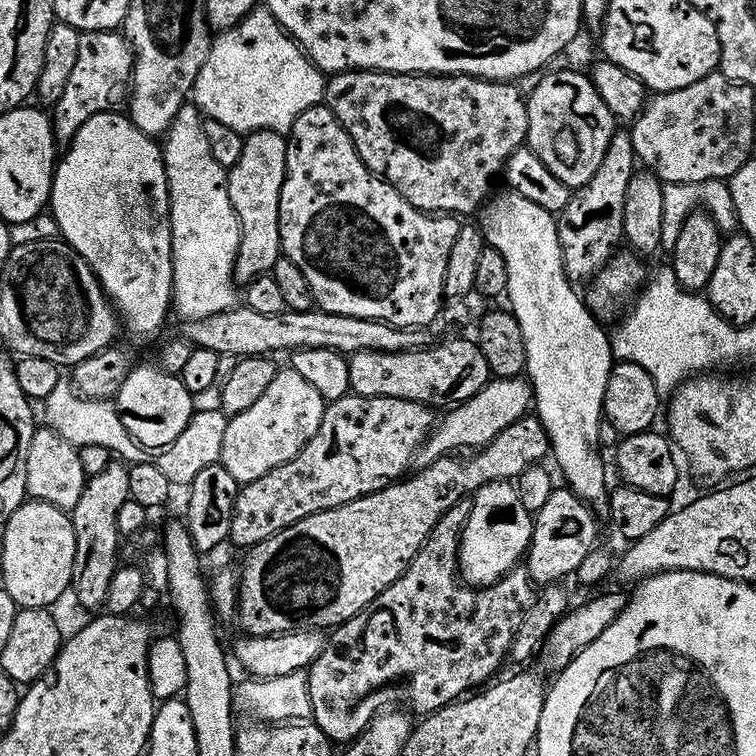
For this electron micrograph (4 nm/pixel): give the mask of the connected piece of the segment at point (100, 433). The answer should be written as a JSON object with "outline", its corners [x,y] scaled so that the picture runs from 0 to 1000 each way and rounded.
{"outline":[[[82,503],[73,513],[71,521],[61,532],[65,562],[101,591],[123,591],[140,594],[169,614],[184,614],[192,610],[192,597],[180,586],[173,570],[165,565],[157,544],[135,529],[110,526],[90,505]]]}

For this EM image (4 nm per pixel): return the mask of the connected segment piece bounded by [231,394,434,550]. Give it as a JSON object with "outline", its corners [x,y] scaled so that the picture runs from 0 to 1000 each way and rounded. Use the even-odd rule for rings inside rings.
{"outline":[[[459,522],[444,530],[429,550],[425,549],[423,567],[418,570],[413,582],[398,591],[397,599],[389,607],[364,619],[361,624],[352,627],[344,635],[337,635],[336,639],[327,642],[311,657],[310,681],[306,684],[306,713],[311,717],[313,714],[323,728],[337,725],[348,714],[356,714],[358,709],[365,709],[373,701],[378,701],[415,680],[451,672],[454,667],[462,667],[474,659],[485,656],[507,635],[530,631],[536,626],[534,619],[540,604],[549,602],[573,567],[573,541],[562,534],[540,528],[521,528],[515,524]]]}

